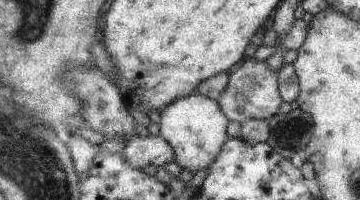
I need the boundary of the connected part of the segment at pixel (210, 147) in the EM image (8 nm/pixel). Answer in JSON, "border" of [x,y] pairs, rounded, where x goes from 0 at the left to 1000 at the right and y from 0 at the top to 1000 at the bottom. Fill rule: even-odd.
{"border":[[[553,460],[533,480],[500,490],[467,525],[467,550],[447,590],[447,665],[467,720],[489,755],[489,820],[536,870],[586,840],[619,765],[622,735],[642,695],[633,670],[633,575],[622,560],[611,505],[578,490]]]}

